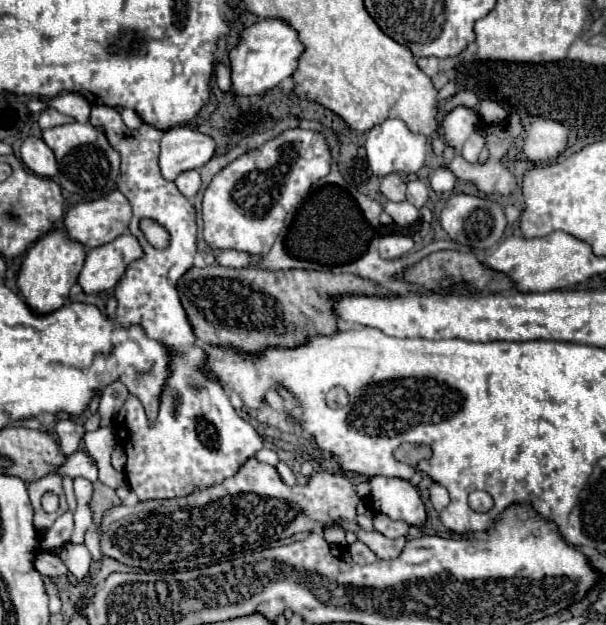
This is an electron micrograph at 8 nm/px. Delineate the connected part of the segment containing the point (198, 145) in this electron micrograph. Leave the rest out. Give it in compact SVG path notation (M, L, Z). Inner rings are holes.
M176 126L165 131L161 139L159 167L167 181L189 169L203 167L215 151L215 141L209 135L193 131L190 126Z

